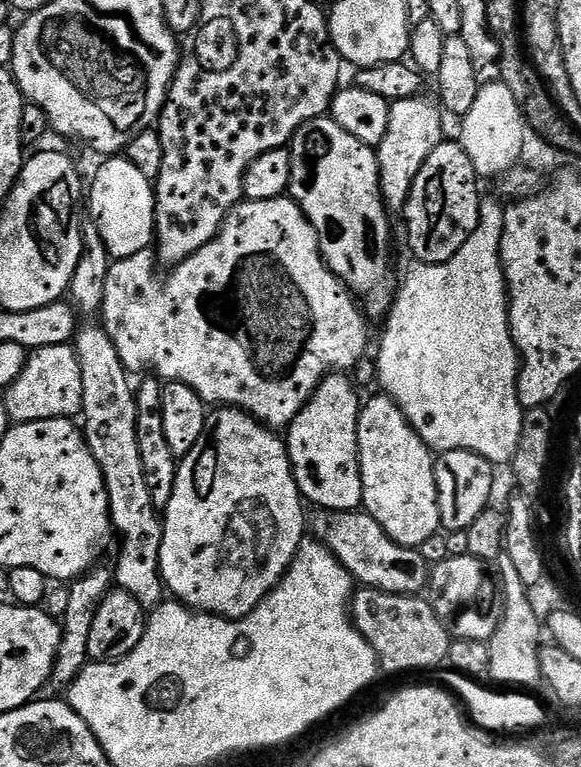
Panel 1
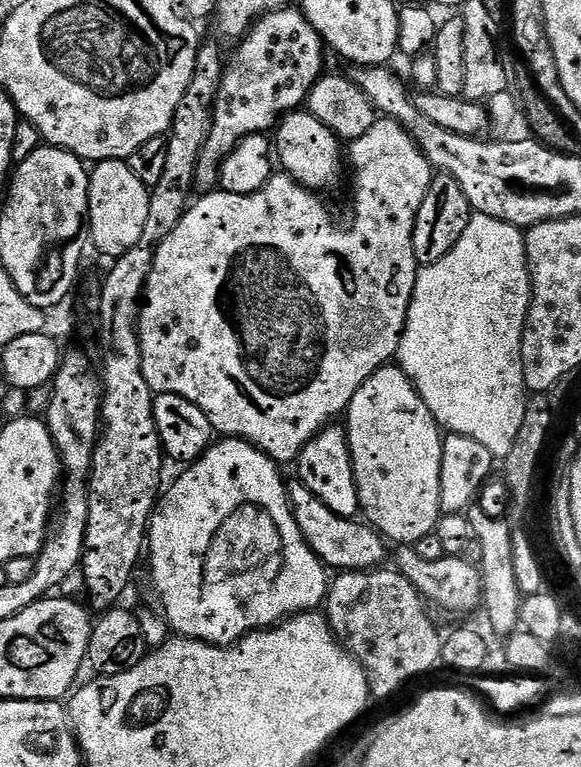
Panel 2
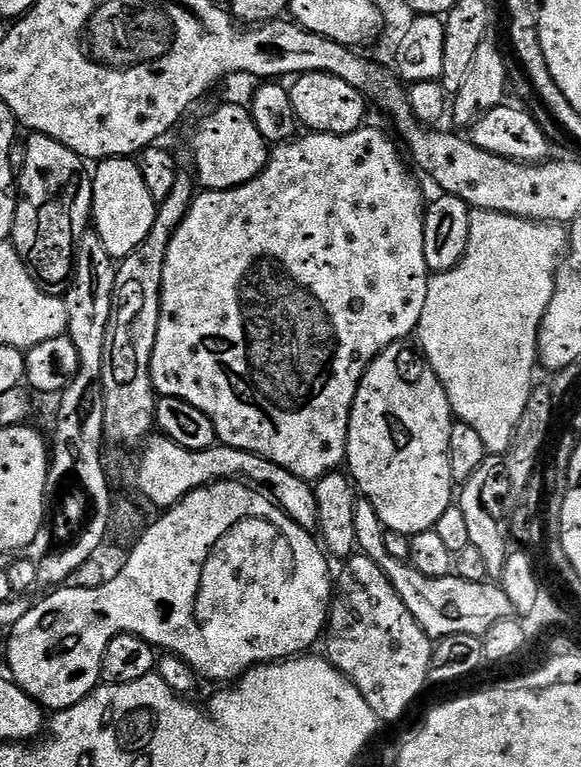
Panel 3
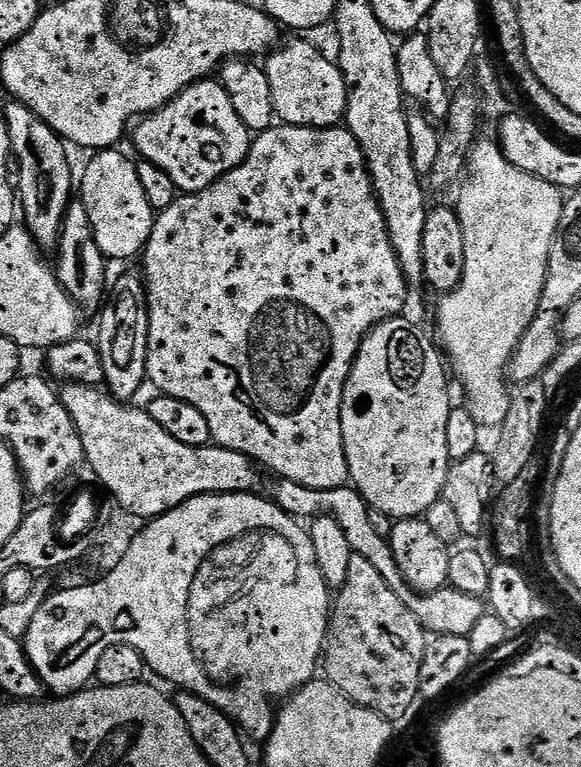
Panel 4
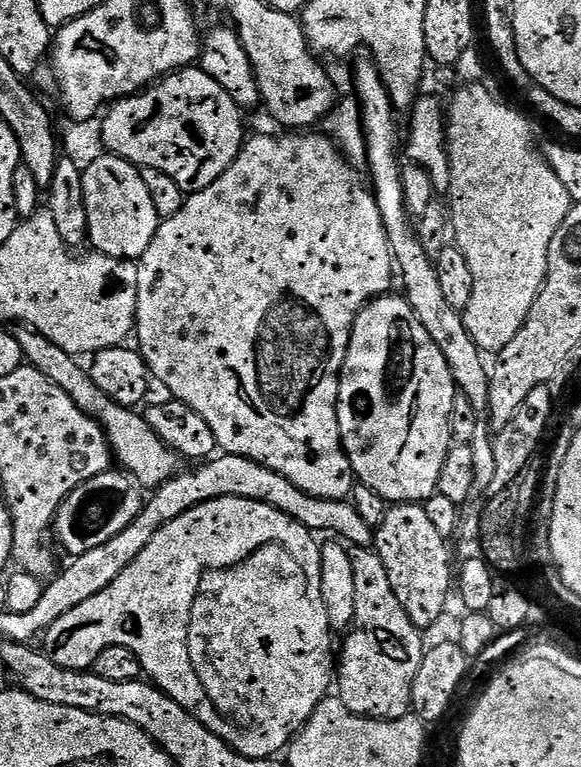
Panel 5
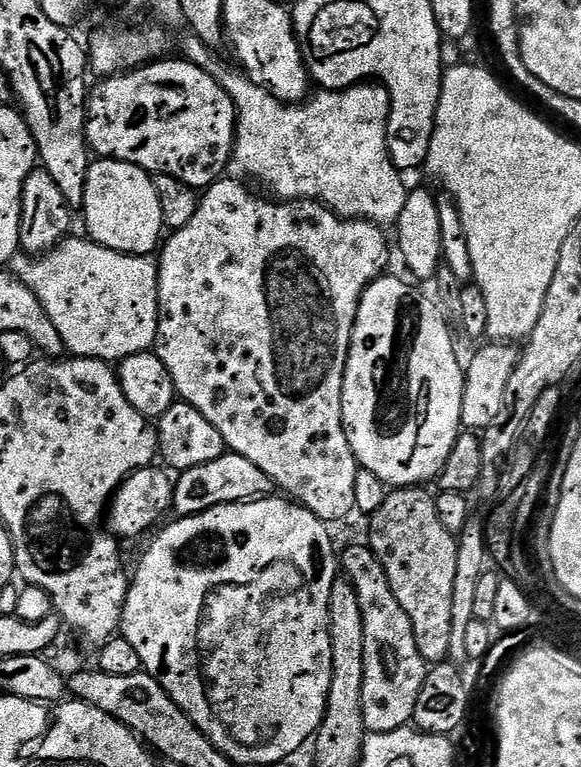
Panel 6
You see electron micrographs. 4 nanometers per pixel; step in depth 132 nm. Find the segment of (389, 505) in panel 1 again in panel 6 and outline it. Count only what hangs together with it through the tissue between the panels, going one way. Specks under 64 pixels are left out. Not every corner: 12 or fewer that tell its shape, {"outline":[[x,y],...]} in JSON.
{"outline":[[381,274],[342,386],[357,465],[435,481],[464,373],[435,299]]}

